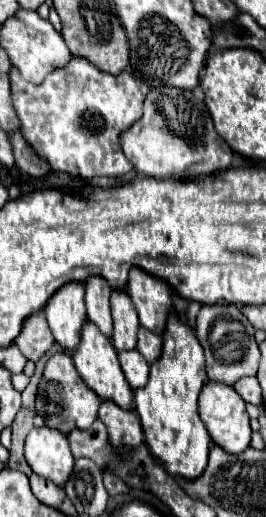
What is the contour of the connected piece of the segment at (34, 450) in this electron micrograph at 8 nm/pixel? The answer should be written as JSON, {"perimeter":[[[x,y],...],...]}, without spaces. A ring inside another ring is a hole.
{"perimeter":[[[46,425],[28,433],[24,457],[36,475],[56,485],[64,485],[74,467],[66,435]]]}

